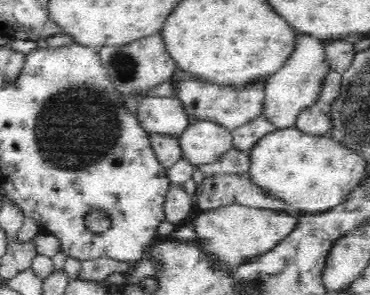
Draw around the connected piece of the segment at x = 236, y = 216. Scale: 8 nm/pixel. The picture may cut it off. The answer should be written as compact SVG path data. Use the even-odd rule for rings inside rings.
M229 204L208 210L197 210L181 225L188 222L192 224L192 230L197 236L195 242L213 262L238 268L255 260L260 254L264 254L280 242L280 239L293 229L296 219L296 213L274 212L263 208Z

